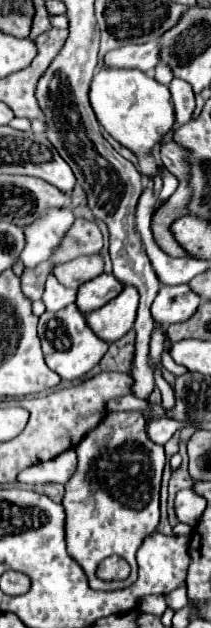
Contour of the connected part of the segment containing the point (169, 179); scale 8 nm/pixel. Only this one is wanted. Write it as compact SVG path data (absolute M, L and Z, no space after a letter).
M161 167L161 175L163 175L163 189L161 189L161 193L159 193L159 201L157 201L157 205L155 207L159 207L165 199L167 199L167 195L171 195L173 193L173 187L177 187L177 177L173 175L173 173L169 173L165 167Z

